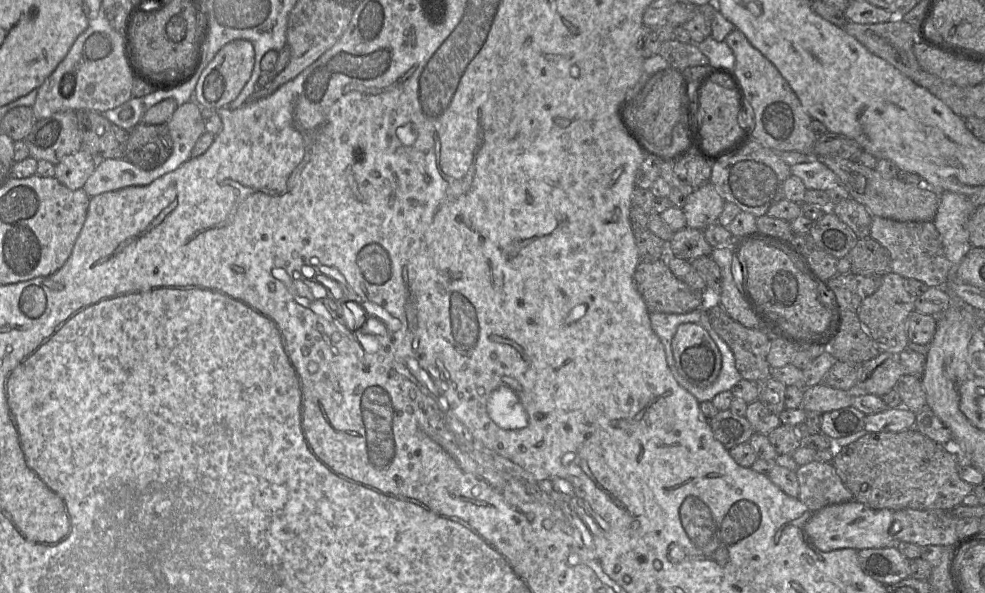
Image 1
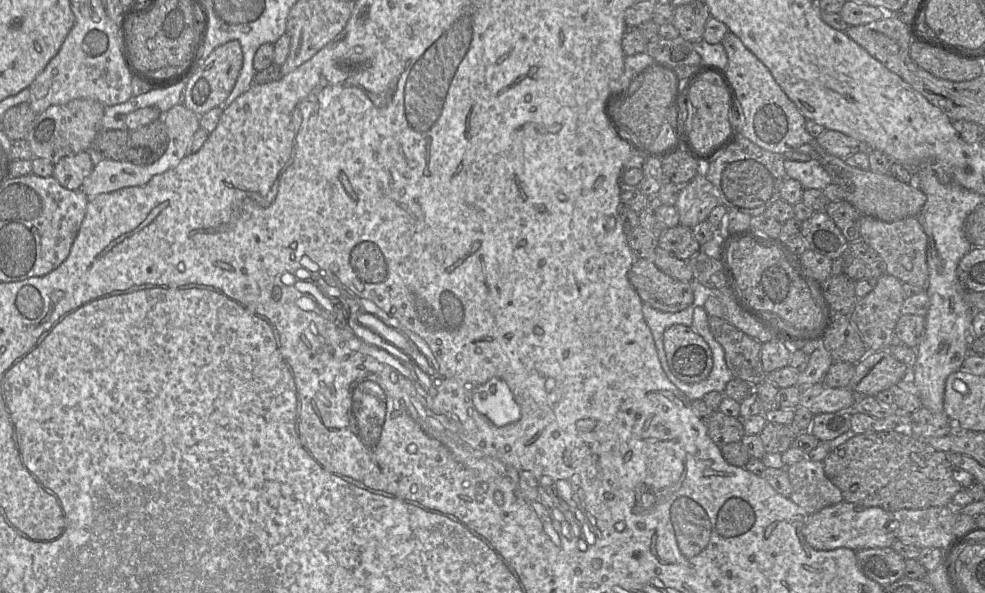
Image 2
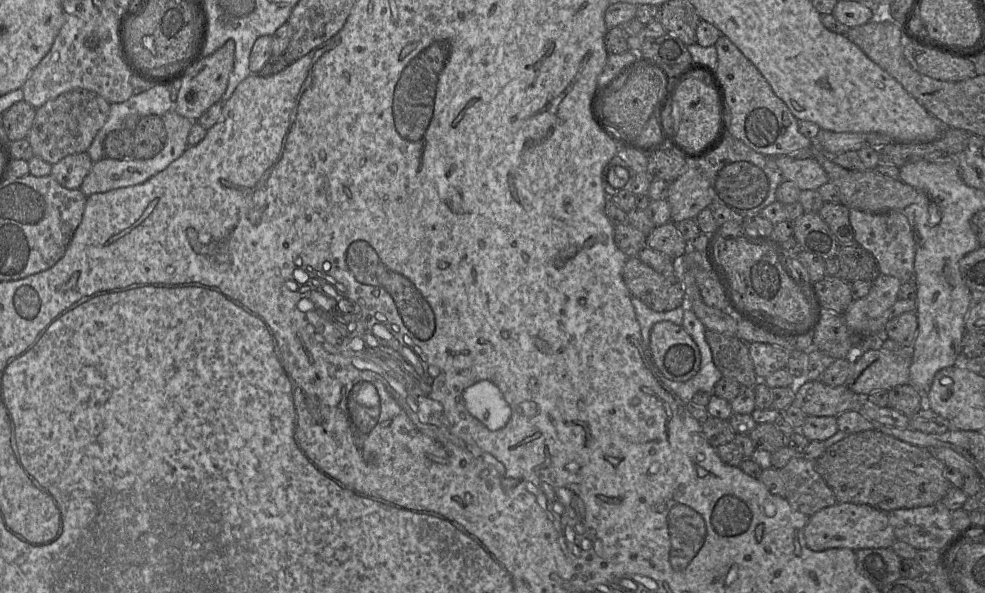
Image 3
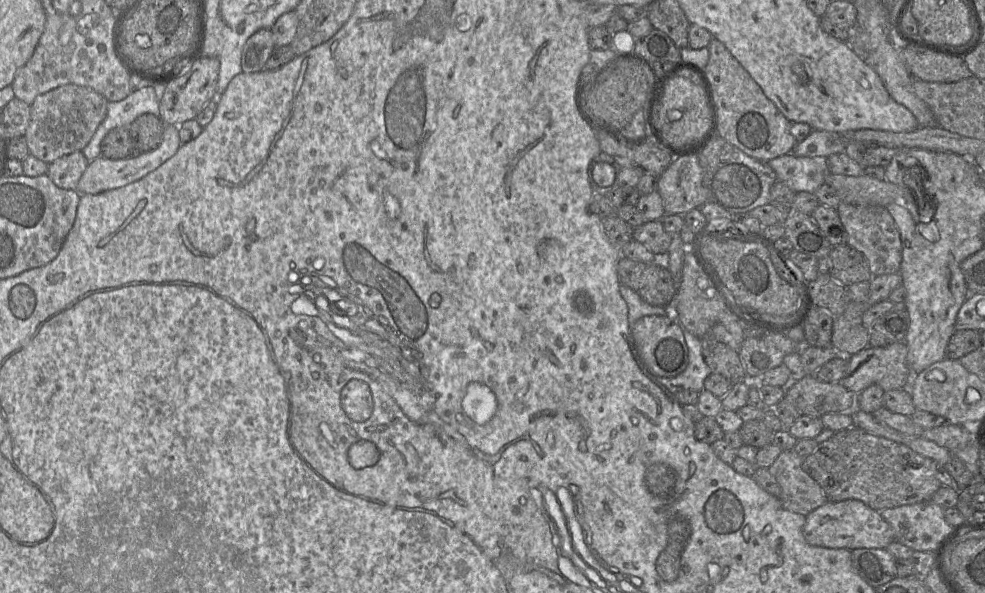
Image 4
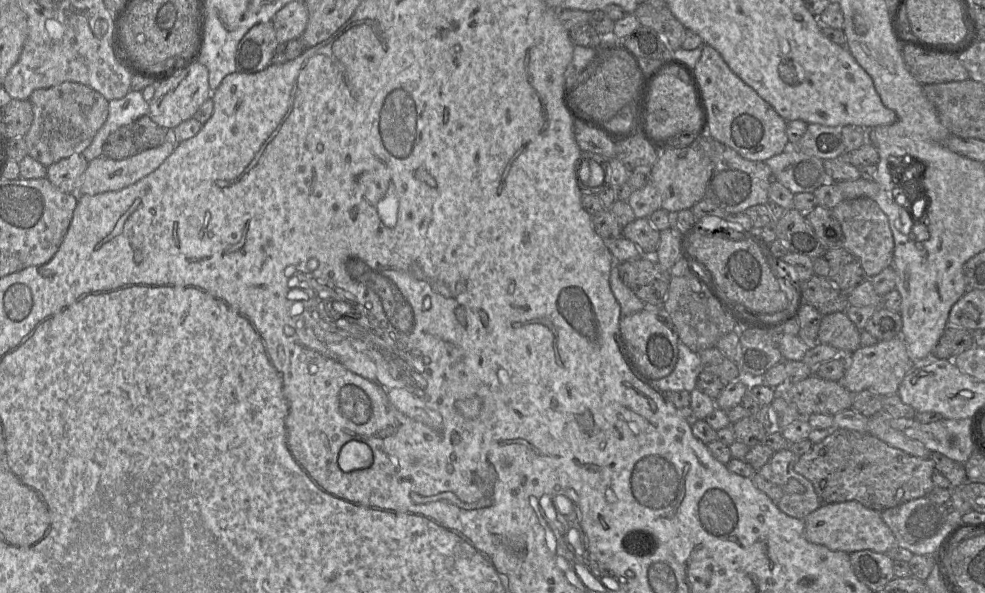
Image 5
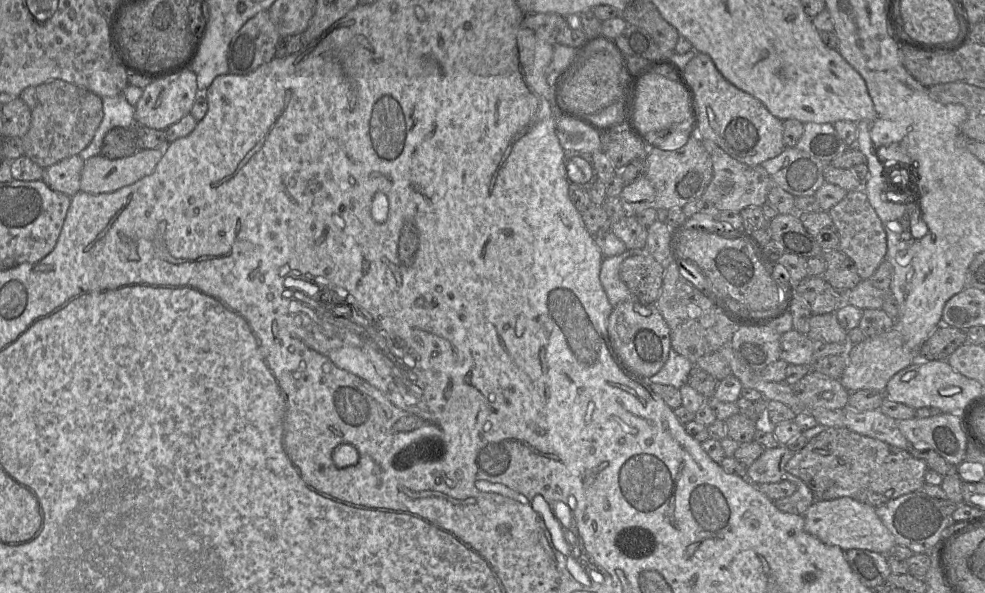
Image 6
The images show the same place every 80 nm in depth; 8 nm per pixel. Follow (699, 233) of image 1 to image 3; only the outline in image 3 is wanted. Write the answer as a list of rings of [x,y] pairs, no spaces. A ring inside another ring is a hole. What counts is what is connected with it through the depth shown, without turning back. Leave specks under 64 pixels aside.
[[[674,222],[655,226],[646,236],[646,246],[669,258],[681,258],[689,250],[689,243],[676,229]]]

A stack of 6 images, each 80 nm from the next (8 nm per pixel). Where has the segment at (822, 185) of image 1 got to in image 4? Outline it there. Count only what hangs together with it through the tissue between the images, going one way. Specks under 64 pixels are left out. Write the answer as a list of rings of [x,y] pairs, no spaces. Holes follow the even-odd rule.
[[[789,153],[771,159],[768,164],[776,173],[777,181],[783,182],[795,193],[814,194],[829,175],[825,159]]]

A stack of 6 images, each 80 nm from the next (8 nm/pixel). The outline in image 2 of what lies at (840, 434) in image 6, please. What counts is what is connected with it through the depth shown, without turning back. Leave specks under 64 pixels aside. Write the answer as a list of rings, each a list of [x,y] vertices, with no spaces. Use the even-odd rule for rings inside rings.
[[[906,429],[856,434],[833,448],[822,462],[825,475],[840,489],[844,501],[887,511],[949,506],[954,495],[963,489],[953,478],[948,453],[935,449]]]

